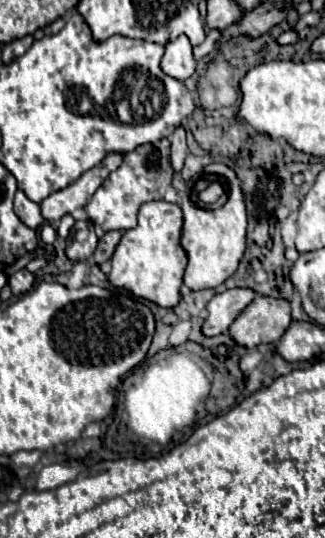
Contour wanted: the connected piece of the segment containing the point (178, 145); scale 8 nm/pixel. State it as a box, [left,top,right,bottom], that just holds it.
[170,126,188,172]

